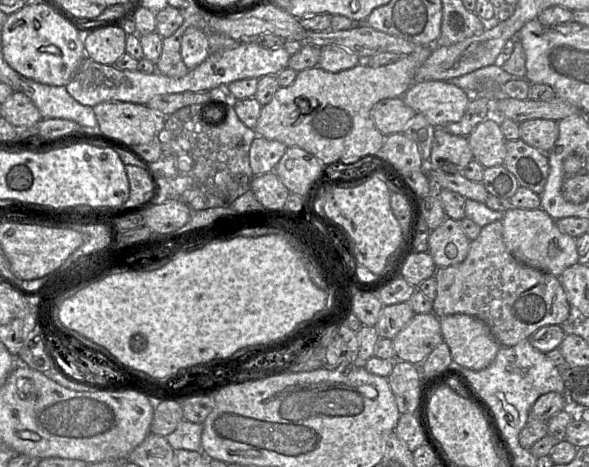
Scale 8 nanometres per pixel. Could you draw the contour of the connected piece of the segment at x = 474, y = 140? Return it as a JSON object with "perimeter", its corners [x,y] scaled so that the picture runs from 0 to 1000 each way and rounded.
{"perimeter":[[[829,251],[793,291],[805,343],[822,360],[854,353],[859,336],[859,298],[849,274],[849,257]]]}

